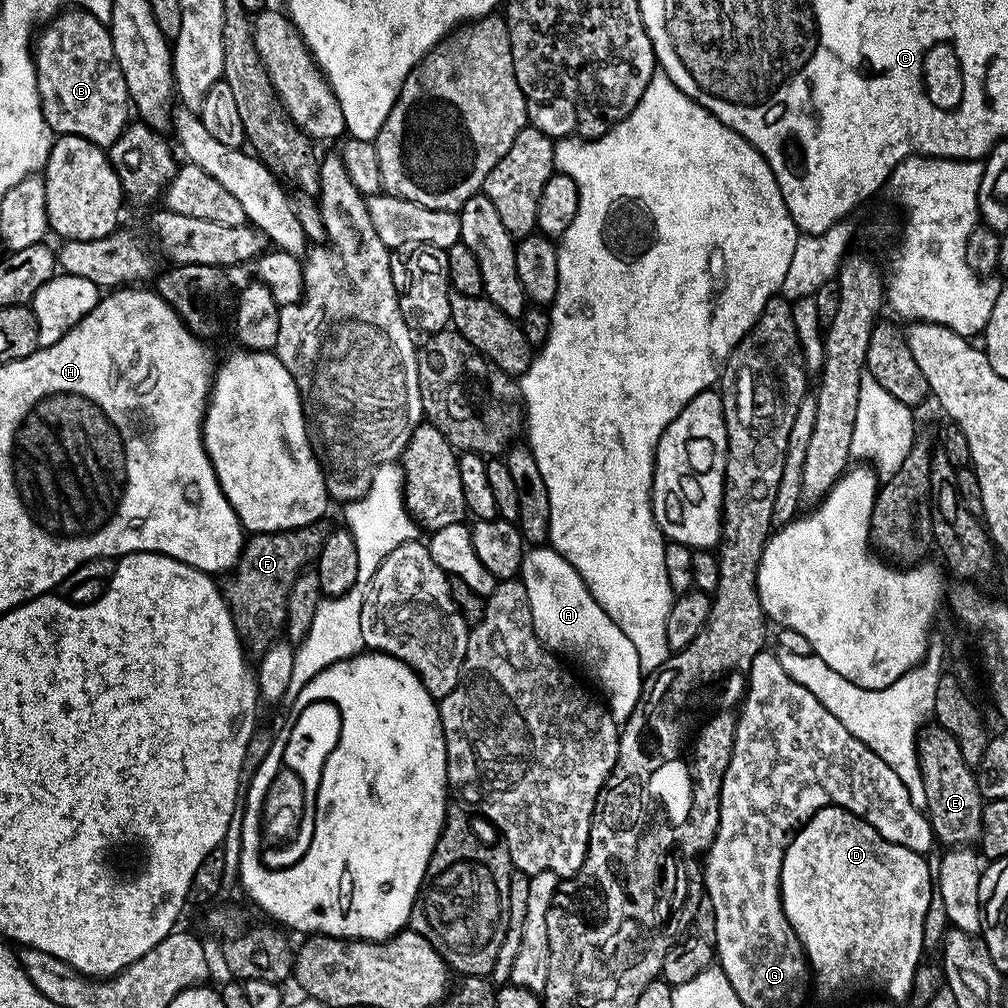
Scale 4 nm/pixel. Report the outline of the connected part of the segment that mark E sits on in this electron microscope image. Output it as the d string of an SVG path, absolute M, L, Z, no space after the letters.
M939 726L925 727L916 741L916 753L920 759L922 786L926 786L924 808L932 835L944 846L972 846L980 839L982 814L986 803L976 785L976 773L962 758L958 742L945 728Z

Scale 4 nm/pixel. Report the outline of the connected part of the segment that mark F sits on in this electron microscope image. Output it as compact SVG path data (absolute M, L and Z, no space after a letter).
M315 523L292 532L257 532L245 543L236 571L227 577L228 585L225 583L222 591L240 643L249 653L264 653L281 635L288 619L286 602L290 590L298 574L315 561L324 545L326 532L320 527Z

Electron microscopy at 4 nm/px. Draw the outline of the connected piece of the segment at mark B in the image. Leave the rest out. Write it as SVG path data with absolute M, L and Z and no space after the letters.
M83 10L68 11L47 21L34 40L40 109L53 133L81 136L107 150L130 123L126 78L118 66L107 23Z

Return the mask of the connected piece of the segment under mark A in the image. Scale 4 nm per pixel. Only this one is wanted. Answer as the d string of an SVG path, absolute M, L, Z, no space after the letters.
M532 546L525 551L519 579L526 586L536 637L557 656L569 661L572 659L573 665L581 664L596 679L597 686L608 695L608 711L617 725L624 725L636 708L642 691L642 673L634 642L630 642L614 618L610 618L610 614L598 606L582 574L578 574L578 570L574 570L574 566L570 566L570 562L566 562L566 558L551 546Z

